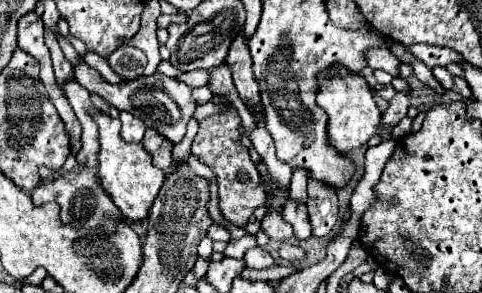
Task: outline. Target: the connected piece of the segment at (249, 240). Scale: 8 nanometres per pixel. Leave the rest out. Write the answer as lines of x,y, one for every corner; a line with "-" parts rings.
245,235
245,237
241,237
241,239
231,239
229,243
227,243
227,247
225,247
225,257
233,257
233,259
243,259
243,255
245,255
245,251
247,249
251,249
251,247
255,247
257,243
255,243
255,235

